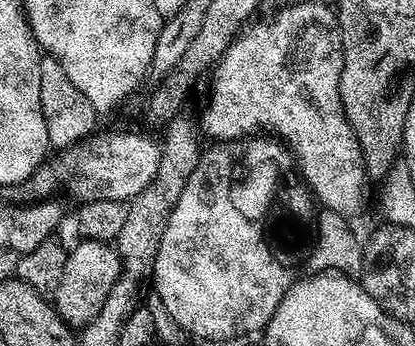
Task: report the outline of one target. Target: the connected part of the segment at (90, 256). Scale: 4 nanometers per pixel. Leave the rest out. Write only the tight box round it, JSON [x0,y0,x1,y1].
[53,237,121,329]

